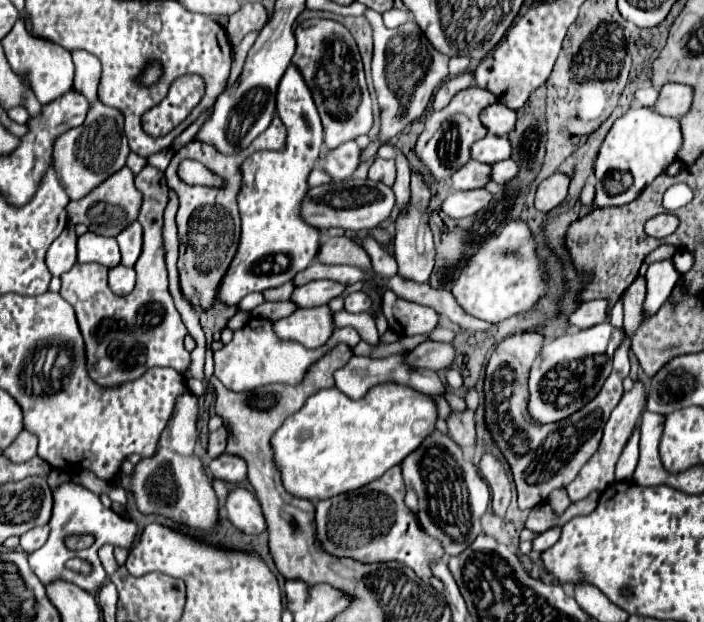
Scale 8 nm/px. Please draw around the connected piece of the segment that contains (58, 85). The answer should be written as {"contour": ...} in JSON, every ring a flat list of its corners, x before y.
{"contour":[[18,20,14,24,14,28,10,30,10,34,2,40,6,58,12,66,12,70,22,76,26,74,30,84,32,84,32,92,36,94,40,104,48,104,52,100,56,100,58,96,62,96,64,92,68,92,74,86,74,62,72,62,72,54,68,50,64,50,62,46,48,42,48,40,32,40,32,36,26,32,24,22]]}

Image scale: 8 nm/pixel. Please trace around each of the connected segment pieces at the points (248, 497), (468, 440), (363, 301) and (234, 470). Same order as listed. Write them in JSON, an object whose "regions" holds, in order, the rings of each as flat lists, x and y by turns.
{"regions":[[[236,488,228,494,224,510,228,520,244,534,262,534,266,530,266,520,258,500,244,488]],[[466,408,464,412,456,412,452,410,452,414,446,418,448,424,448,434,450,438,466,448,472,450,476,444,476,430,474,430,474,412,470,408]],[[354,292,344,298,344,310,346,312,368,312,370,310,370,298,364,292]],[[226,452,210,460,208,468,216,480,224,480,228,484,240,484,242,480,246,480,246,462]]]}

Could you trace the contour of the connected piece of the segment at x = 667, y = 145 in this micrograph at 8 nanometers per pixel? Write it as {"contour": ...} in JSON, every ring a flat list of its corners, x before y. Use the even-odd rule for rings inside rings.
{"contour":[[634,108,628,110,622,118,614,122,608,136,604,138,600,152,594,160,594,174,596,174,596,196,592,208,606,208,606,206,624,206,632,202,640,192,652,184,652,180,662,174,674,160,682,144,680,122,676,118,666,118,656,114,652,108],[612,172,630,172,634,182,622,194,612,194,608,184,612,180]]}

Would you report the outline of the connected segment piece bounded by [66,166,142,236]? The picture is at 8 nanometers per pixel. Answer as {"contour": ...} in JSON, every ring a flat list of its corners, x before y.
{"contour":[[124,166,114,176,98,184,86,198,70,202,66,210,70,218,74,220,74,224,86,224,90,232,100,234,100,236,118,236,132,220,138,218,140,204,142,204,142,194,134,186,134,174,130,168]]}

